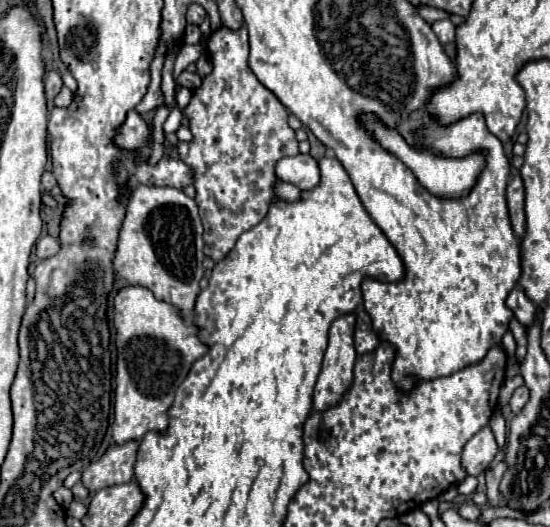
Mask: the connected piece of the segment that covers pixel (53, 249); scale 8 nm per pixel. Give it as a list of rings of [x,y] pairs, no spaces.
[[[50,235],[38,239],[38,243],[36,243],[36,255],[40,259],[48,259],[48,257],[52,257],[56,253],[58,253],[58,239],[54,239]]]

